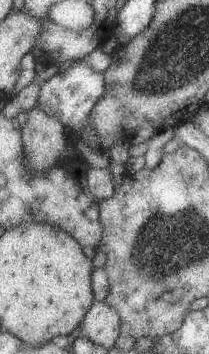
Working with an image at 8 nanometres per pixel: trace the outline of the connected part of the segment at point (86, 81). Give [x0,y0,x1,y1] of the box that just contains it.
[37,59,105,136]

